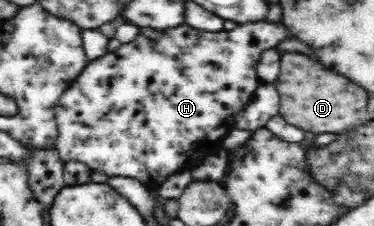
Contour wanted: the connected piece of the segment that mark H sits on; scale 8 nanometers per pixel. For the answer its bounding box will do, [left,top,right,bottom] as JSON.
[55,19,292,191]

